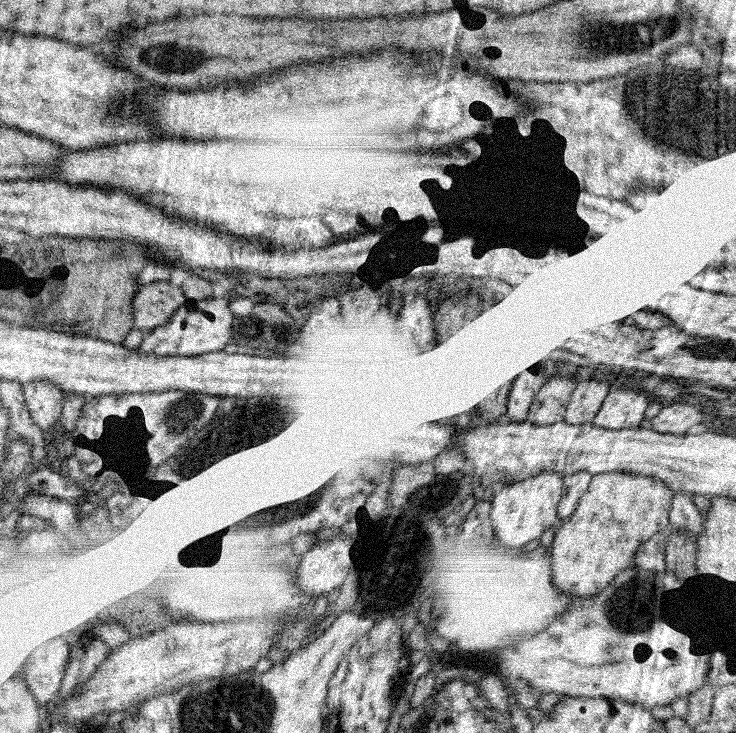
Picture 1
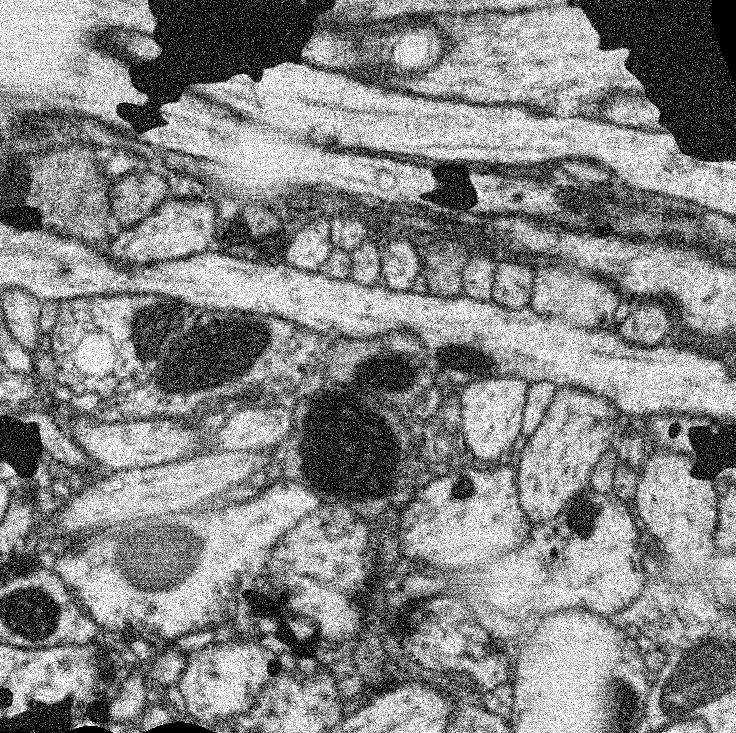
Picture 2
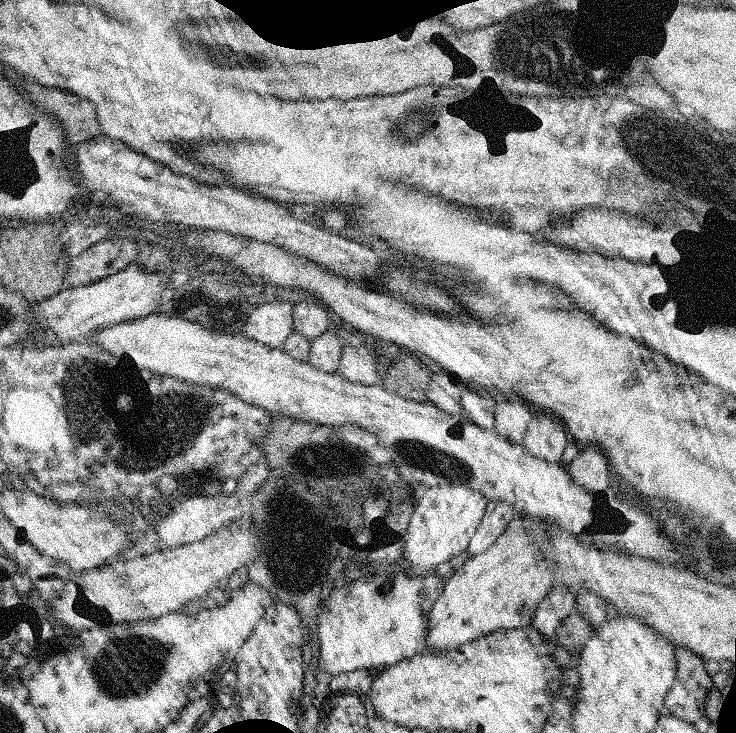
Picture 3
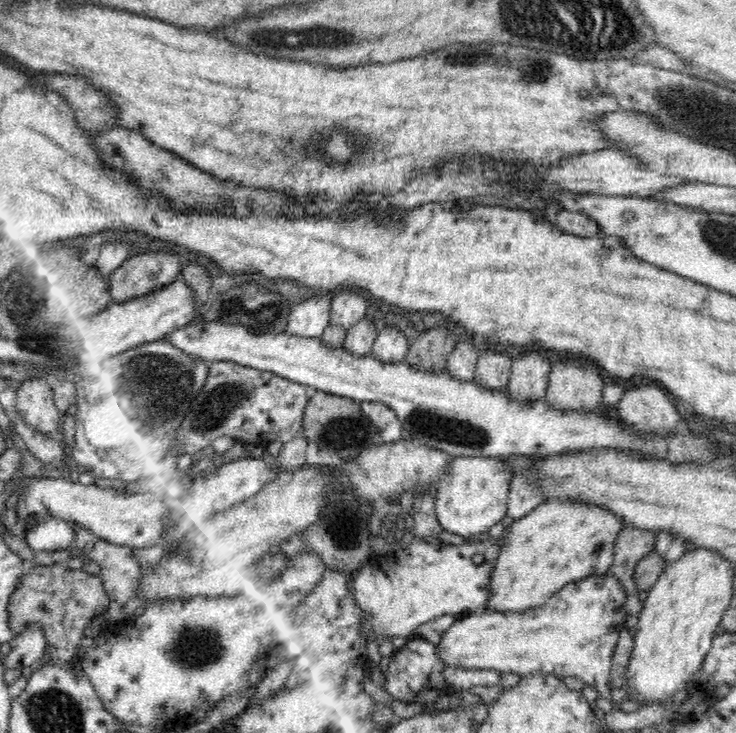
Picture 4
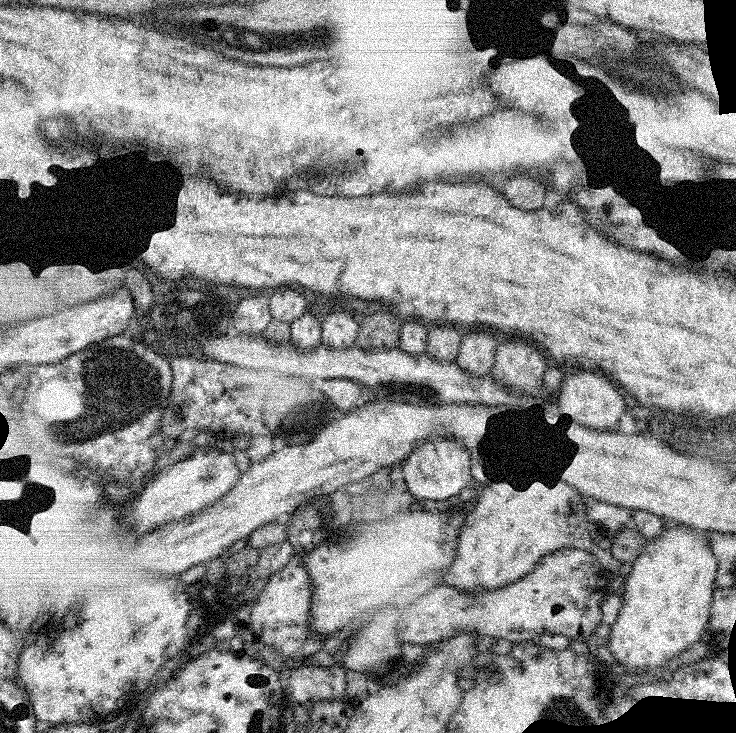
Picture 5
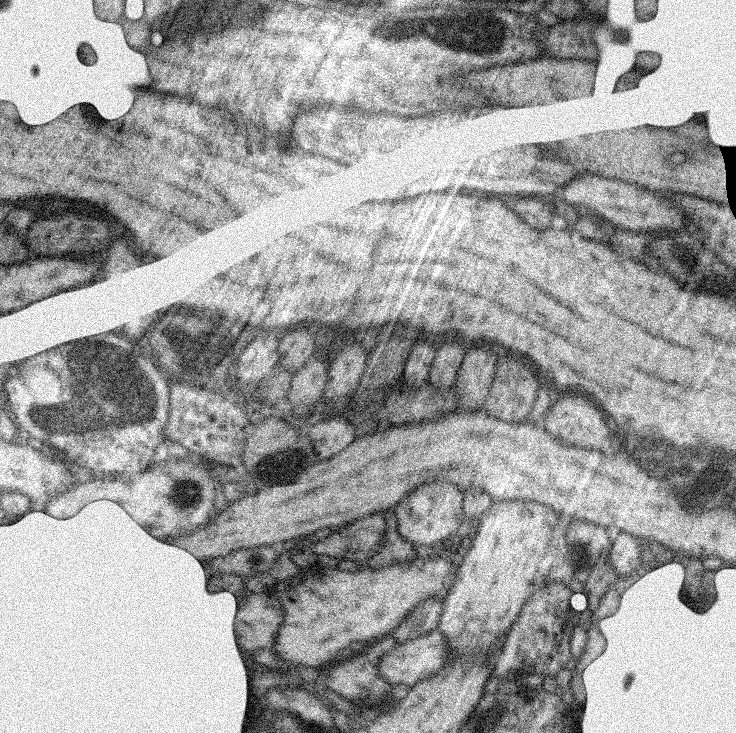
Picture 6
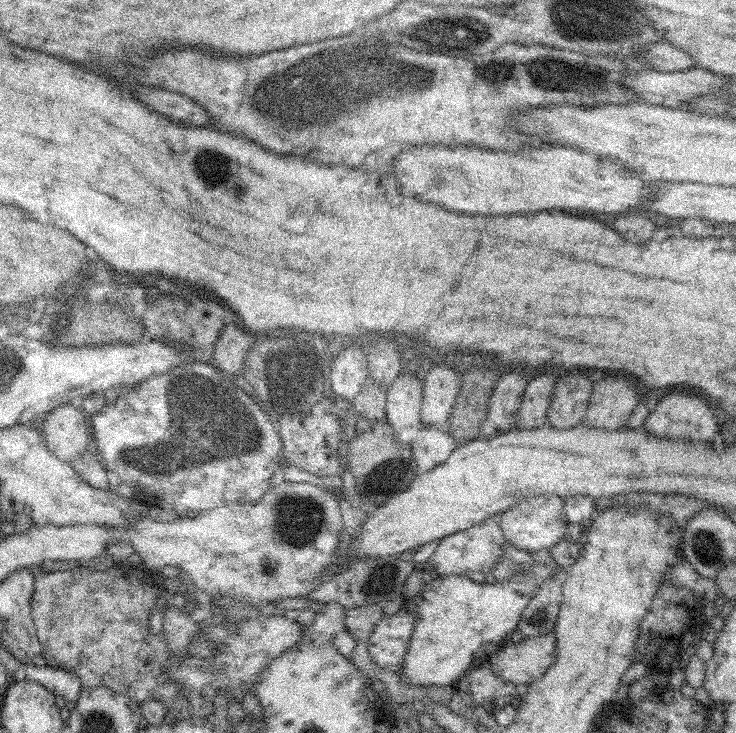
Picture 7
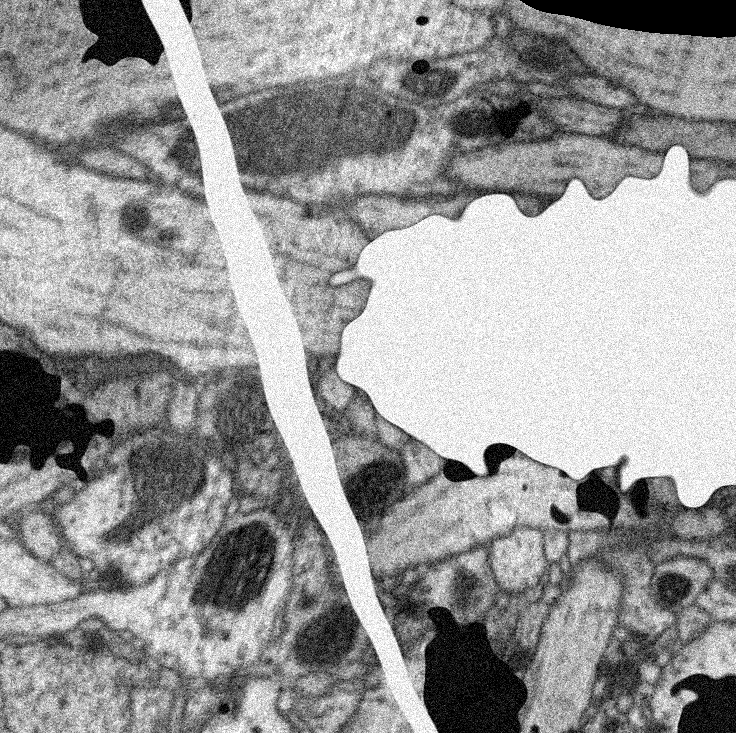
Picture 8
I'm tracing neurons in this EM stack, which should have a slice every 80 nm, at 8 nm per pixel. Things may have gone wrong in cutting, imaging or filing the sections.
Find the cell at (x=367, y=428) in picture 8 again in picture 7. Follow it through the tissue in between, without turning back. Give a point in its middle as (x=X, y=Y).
(x=372, y=401)

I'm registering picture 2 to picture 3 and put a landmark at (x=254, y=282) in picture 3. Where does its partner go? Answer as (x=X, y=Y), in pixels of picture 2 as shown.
(x=284, y=217)

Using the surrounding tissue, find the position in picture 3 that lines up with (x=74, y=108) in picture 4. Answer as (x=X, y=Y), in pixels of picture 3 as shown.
(x=78, y=119)

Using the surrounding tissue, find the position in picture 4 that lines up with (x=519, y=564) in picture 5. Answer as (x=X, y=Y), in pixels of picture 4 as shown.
(x=541, y=600)

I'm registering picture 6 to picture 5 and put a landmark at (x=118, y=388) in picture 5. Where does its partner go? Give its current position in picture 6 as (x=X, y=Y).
(x=110, y=386)

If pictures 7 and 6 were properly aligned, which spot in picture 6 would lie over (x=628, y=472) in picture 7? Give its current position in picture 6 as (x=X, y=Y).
(x=521, y=477)

